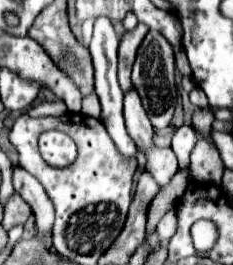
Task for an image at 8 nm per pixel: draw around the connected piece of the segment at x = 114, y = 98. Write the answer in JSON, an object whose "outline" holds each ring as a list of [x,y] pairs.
{"outline":[[[107,17],[97,19],[97,25],[95,25],[93,33],[95,33],[95,37],[91,39],[89,49],[91,49],[91,57],[93,57],[95,93],[99,95],[99,101],[101,101],[100,120],[105,125],[109,135],[111,135],[111,139],[115,141],[115,145],[119,147],[119,151],[123,155],[131,157],[131,155],[137,153],[137,147],[135,147],[135,141],[131,141],[131,137],[129,137],[129,133],[125,129],[125,121],[123,121],[123,91],[119,87],[117,77],[119,39],[115,35],[113,23]]]}

